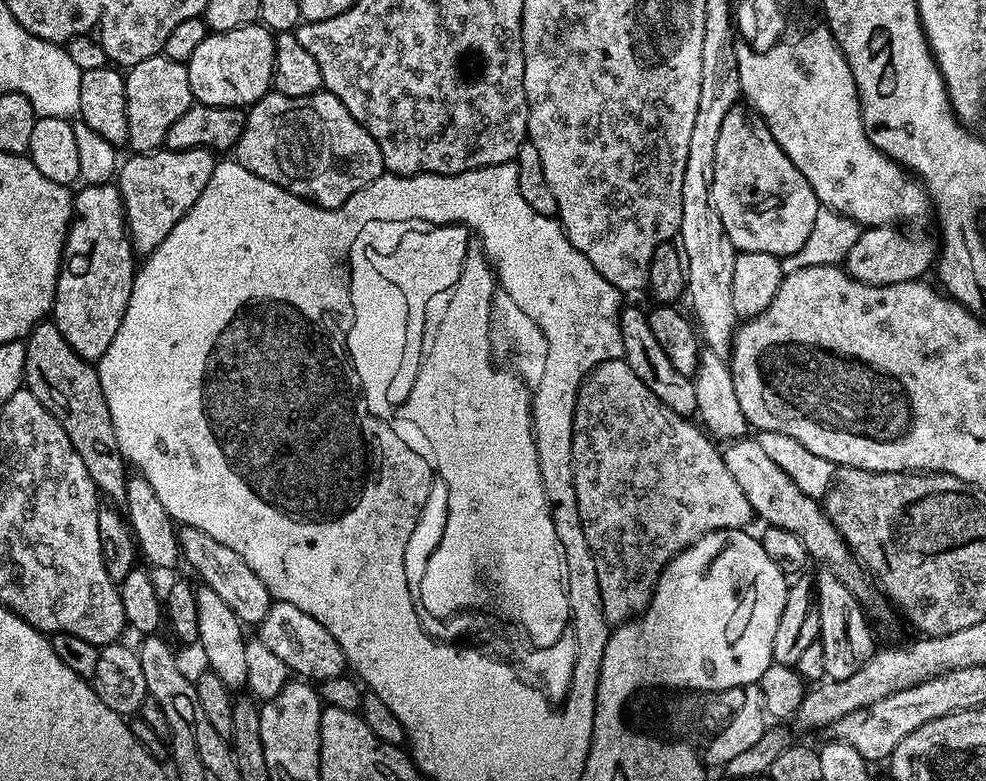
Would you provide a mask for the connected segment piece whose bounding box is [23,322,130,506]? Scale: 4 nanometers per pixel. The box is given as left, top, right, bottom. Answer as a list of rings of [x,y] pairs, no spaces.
[[[53,322],[37,324],[23,345],[26,350],[24,384],[28,392],[58,418],[58,426],[66,430],[70,446],[78,450],[78,458],[82,458],[82,466],[86,466],[86,474],[90,474],[97,493],[109,505],[126,505],[130,468],[114,434],[114,422],[110,418],[110,406],[106,406],[106,394],[102,394],[99,371],[75,352]]]

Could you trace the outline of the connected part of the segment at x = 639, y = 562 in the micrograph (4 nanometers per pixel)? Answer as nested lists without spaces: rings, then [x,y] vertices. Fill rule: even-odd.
[[[623,358],[602,362],[584,378],[582,386],[578,390],[576,405],[572,411],[574,490],[578,494],[578,518],[582,518],[582,534],[586,534],[586,542],[590,542],[590,554],[594,554],[594,571],[598,573],[598,590],[602,594],[602,610],[609,625],[619,626],[625,620],[631,620],[643,613],[652,600],[652,592],[656,588],[656,583],[664,572],[664,568],[683,548],[689,548],[695,540],[714,530],[747,529],[748,523],[754,520],[750,502],[746,502],[738,482],[734,482],[734,478],[730,478],[730,470],[726,470],[721,449],[713,443],[707,431],[701,430],[695,423],[692,425],[692,422],[691,419],[679,416],[674,410],[668,409],[662,401],[656,398],[654,393],[642,384],[641,379],[634,374],[633,370],[630,370],[630,366]]]

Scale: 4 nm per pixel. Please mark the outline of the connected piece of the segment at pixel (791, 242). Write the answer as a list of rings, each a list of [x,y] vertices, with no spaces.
[[[744,106],[732,108],[730,114],[726,114],[726,119],[722,121],[722,134],[718,138],[718,146],[714,149],[712,201],[718,210],[718,218],[722,218],[722,226],[726,226],[726,234],[730,238],[730,242],[737,250],[741,252],[765,252],[766,254],[774,254],[781,258],[794,254],[802,246],[802,242],[806,242],[806,238],[810,238],[810,229],[814,226],[814,218],[822,206],[820,201],[816,199],[810,182],[806,182],[806,178],[802,178],[798,166],[794,166],[794,162],[790,162],[790,158],[786,158],[782,146],[778,146],[778,142],[774,142],[774,138],[764,124],[763,118],[753,115],[753,113]]]

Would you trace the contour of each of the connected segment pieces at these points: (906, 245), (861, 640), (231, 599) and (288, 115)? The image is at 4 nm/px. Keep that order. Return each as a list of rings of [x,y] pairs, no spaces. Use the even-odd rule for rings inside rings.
[[[891,224],[865,227],[858,242],[854,242],[854,247],[850,249],[846,271],[858,282],[870,286],[921,279],[925,275],[923,272],[933,267],[938,248],[935,248],[926,237],[907,236],[902,229],[903,227]]]
[[[820,570],[820,573],[815,573],[814,583],[820,619],[818,643],[822,646],[822,659],[826,661],[825,677],[829,680],[850,678],[850,674],[858,674],[861,666],[878,648],[878,644],[872,641],[872,628],[868,625],[866,609],[859,598],[832,572]]]
[[[181,527],[178,535],[183,563],[185,565],[188,563],[200,575],[199,583],[203,587],[214,590],[214,594],[218,594],[218,598],[222,598],[222,602],[226,602],[226,606],[234,610],[241,624],[260,625],[262,618],[266,618],[268,608],[274,602],[274,597],[262,582],[262,578],[258,578],[258,574],[254,574],[254,570],[250,570],[250,566],[246,566],[246,562],[242,562],[242,558],[234,554],[234,550],[230,550],[230,546],[222,546],[222,542],[214,542],[210,534],[202,534],[202,530],[197,528]]]
[[[275,90],[261,98],[257,104],[247,109],[244,129],[234,149],[237,164],[246,166],[250,174],[282,186],[282,190],[301,196],[303,200],[317,204],[320,208],[340,208],[358,190],[370,186],[380,176],[385,175],[384,159],[378,150],[378,142],[353,118],[350,110],[332,92],[321,90],[303,96],[290,98]]]

